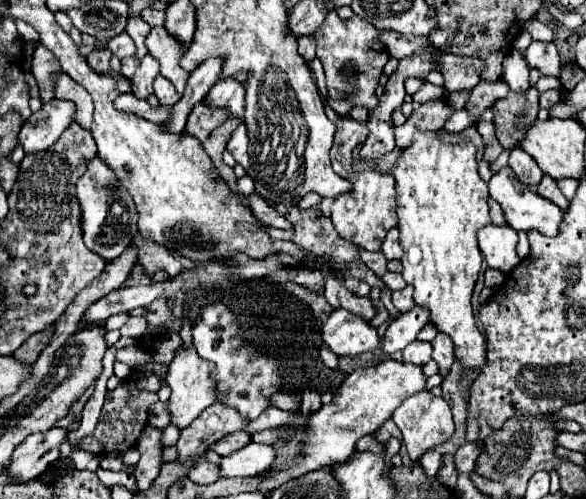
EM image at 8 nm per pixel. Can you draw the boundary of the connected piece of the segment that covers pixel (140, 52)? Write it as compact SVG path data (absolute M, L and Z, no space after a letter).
M131 16L129 20L127 20L127 28L125 28L125 32L133 38L133 42L135 42L135 46L137 46L137 54L135 54L135 58L137 60L141 60L149 50L145 48L145 36L151 32L151 26L147 24L147 22L143 22L139 16Z

